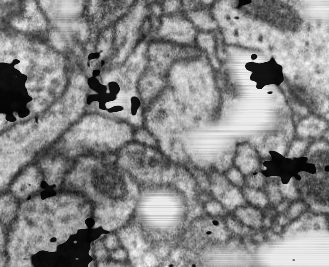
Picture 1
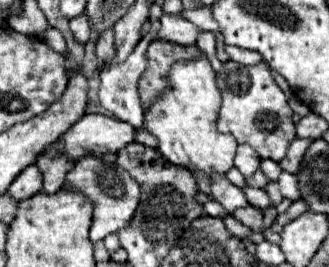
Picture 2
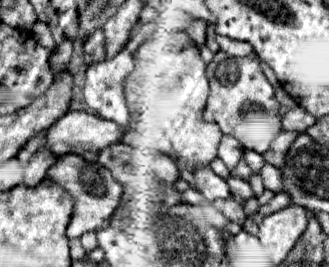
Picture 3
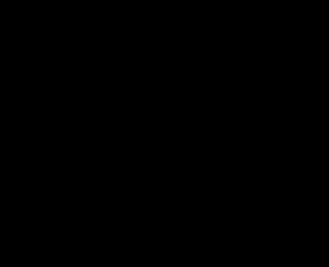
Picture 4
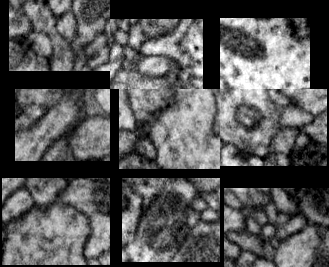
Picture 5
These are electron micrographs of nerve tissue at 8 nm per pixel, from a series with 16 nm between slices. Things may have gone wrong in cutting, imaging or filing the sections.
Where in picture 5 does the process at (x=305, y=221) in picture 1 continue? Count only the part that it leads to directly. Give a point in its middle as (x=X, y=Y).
(x=294, y=259)

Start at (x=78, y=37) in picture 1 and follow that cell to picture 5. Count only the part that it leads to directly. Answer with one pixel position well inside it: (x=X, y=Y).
(x=67, y=24)

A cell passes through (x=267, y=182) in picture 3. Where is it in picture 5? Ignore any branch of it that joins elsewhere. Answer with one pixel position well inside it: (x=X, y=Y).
(x=284, y=202)

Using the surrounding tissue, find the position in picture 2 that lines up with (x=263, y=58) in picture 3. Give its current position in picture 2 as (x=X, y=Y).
(x=274, y=66)

